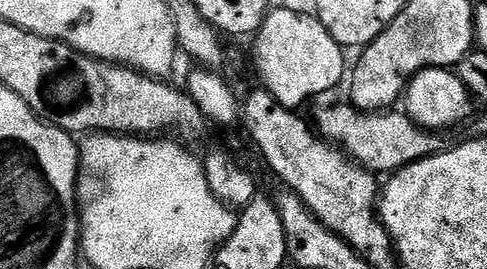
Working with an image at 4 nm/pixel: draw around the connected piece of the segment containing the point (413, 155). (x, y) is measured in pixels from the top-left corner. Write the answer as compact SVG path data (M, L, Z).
M344 105L343 108L327 107L319 115L318 134L328 144L342 149L360 167L372 173L400 171L410 163L415 163L418 159L427 159L440 150L441 144L435 140L438 138L432 132L416 126L406 113L391 114L395 113L358 111L350 105Z

